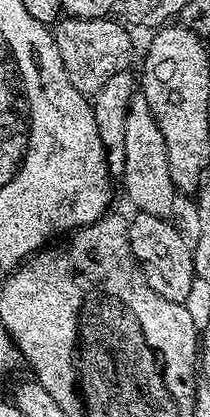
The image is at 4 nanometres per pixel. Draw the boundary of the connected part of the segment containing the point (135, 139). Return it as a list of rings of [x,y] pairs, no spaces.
[[[140,94],[134,95],[129,104],[129,113],[123,126],[123,150],[125,166],[119,173],[119,179],[125,183],[125,196],[134,204],[134,209],[137,212],[172,217],[179,193],[171,182],[171,170],[167,166],[167,142],[163,142],[163,130],[159,130],[159,122],[155,122],[151,106]]]

